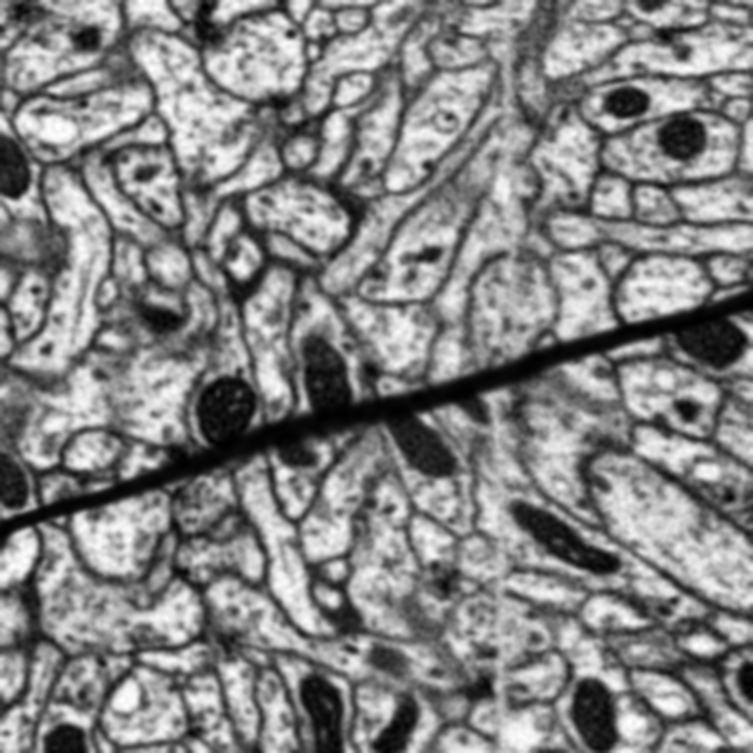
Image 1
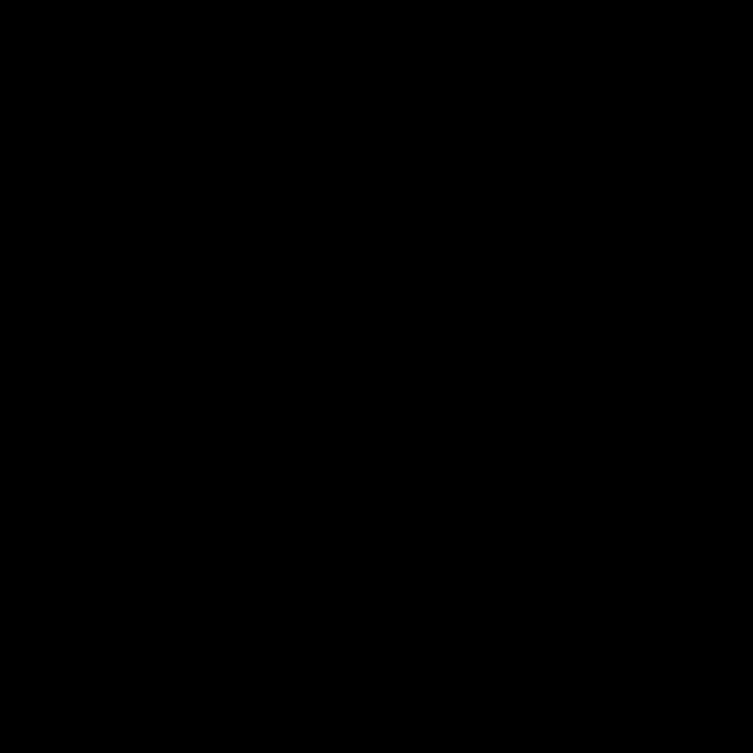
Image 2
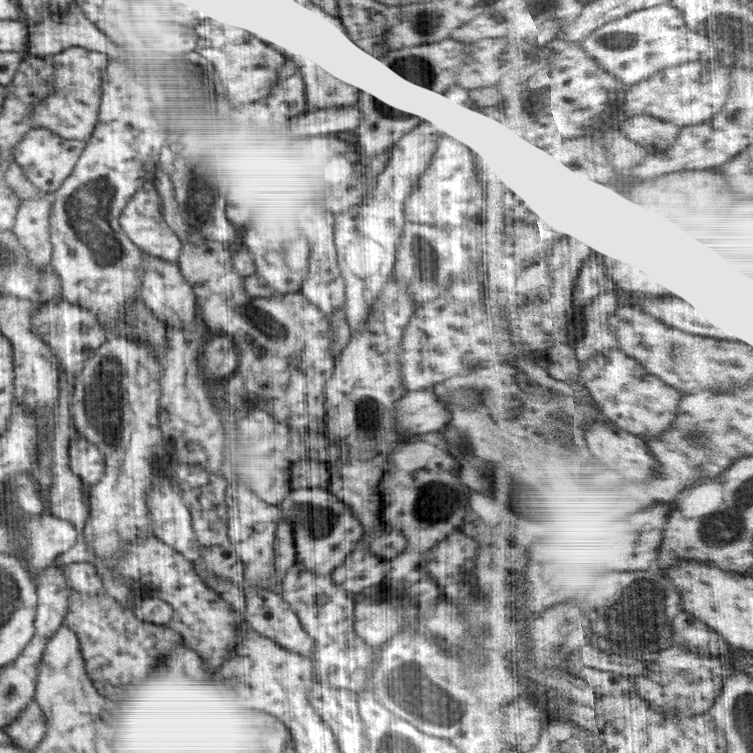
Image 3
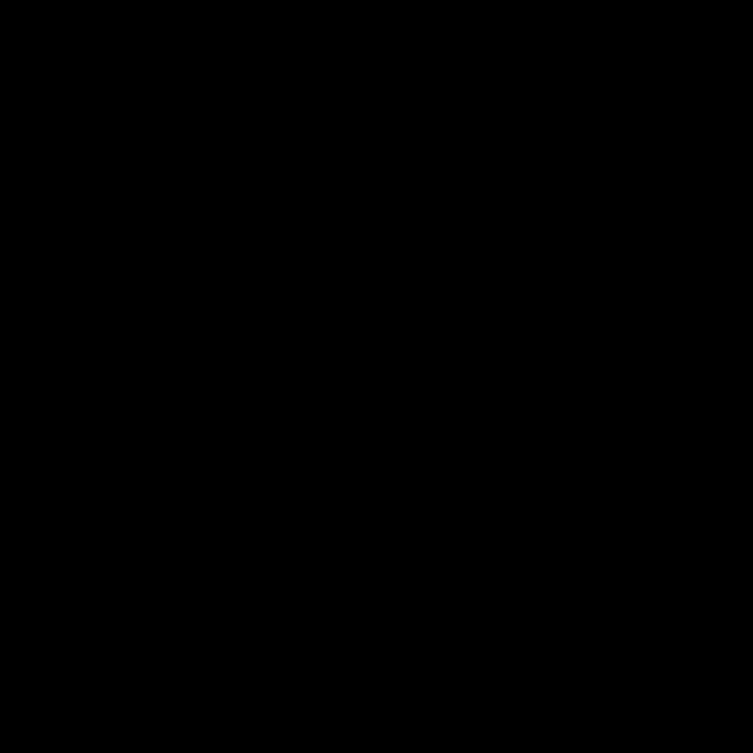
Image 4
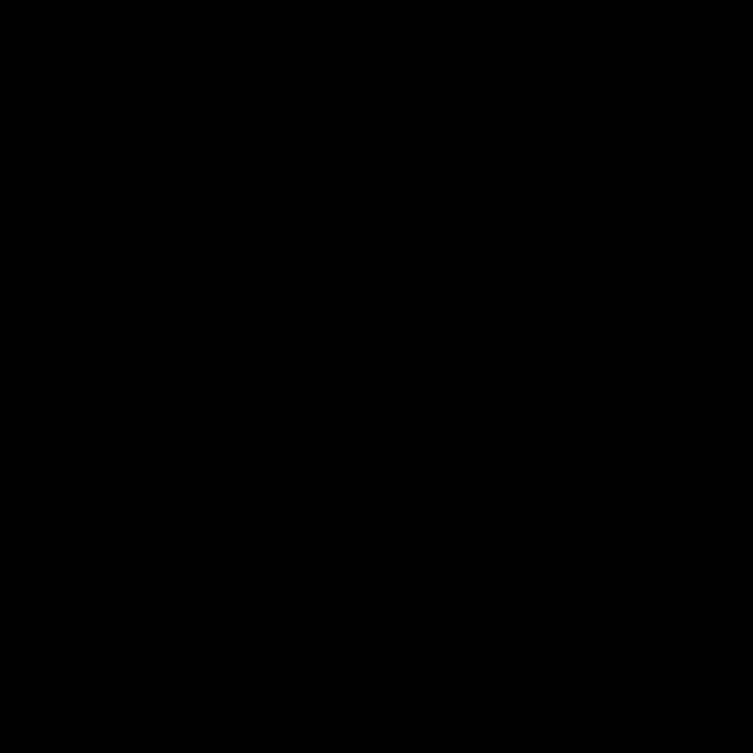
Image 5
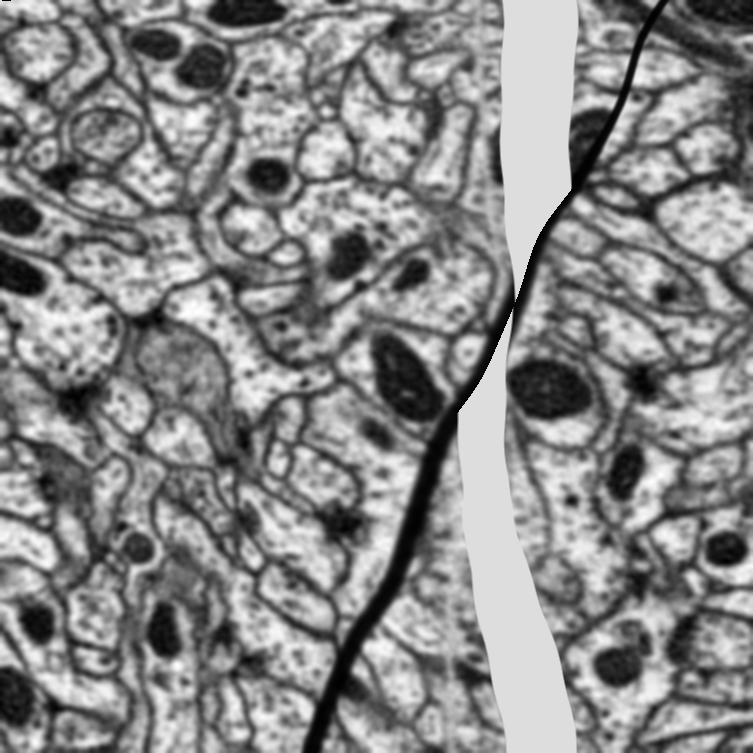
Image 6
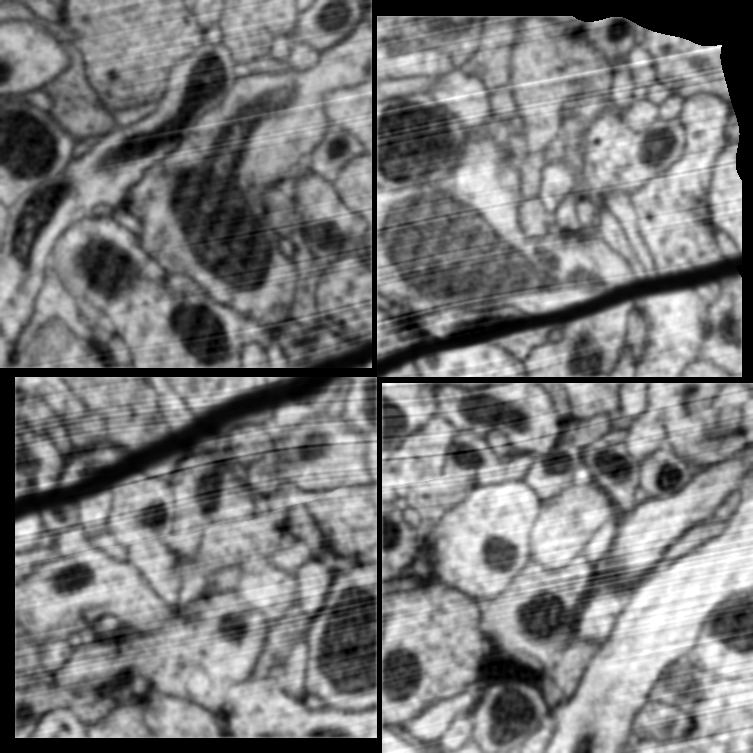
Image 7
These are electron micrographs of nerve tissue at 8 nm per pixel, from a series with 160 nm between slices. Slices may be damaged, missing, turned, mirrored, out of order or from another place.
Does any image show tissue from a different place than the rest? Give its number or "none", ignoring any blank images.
7

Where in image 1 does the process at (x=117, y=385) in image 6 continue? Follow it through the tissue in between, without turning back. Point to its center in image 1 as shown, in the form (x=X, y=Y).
(x=92, y=451)

